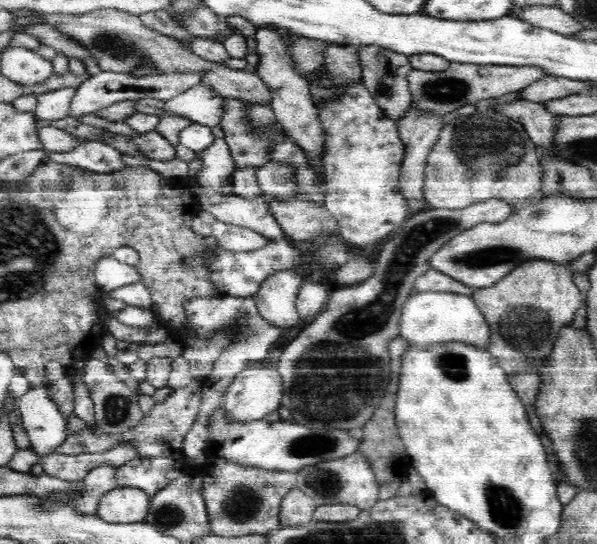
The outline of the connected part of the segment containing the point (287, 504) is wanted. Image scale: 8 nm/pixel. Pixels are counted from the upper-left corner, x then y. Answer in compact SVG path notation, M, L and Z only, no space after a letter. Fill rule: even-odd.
M297 487L291 489L281 501L279 521L282 526L301 526L314 521L316 501Z

